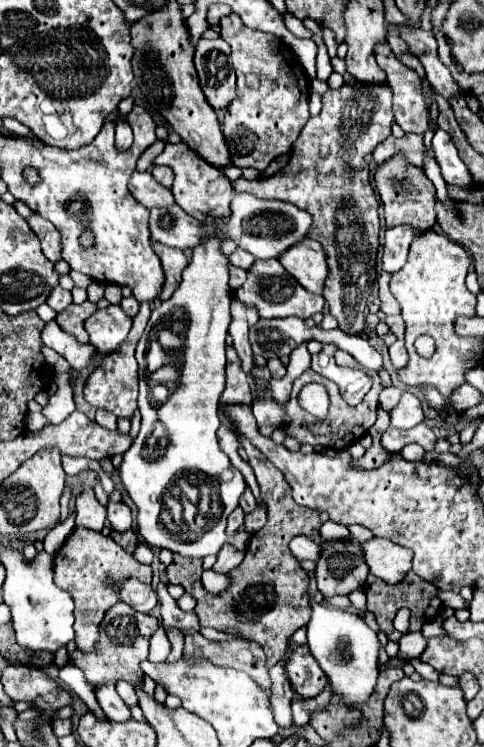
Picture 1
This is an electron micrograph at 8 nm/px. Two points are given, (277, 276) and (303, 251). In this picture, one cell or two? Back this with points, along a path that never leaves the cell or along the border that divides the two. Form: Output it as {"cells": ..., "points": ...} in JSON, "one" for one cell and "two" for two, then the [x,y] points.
{"cells":"two","points":[[279,259],[280,264],[306,290],[314,294],[323,295]]}

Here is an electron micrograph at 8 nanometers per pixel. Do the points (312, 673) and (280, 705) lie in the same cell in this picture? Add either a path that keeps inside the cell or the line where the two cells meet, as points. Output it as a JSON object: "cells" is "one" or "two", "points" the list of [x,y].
{"cells":"two","points":[[286,657],[287,660],[285,665],[285,673],[288,677],[288,680],[290,681],[290,684],[292,685],[292,688],[294,689],[295,697]]}

